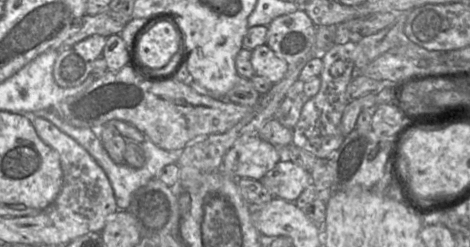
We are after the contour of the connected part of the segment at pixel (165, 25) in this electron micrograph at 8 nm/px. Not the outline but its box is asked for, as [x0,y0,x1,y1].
[134,22,178,69]

